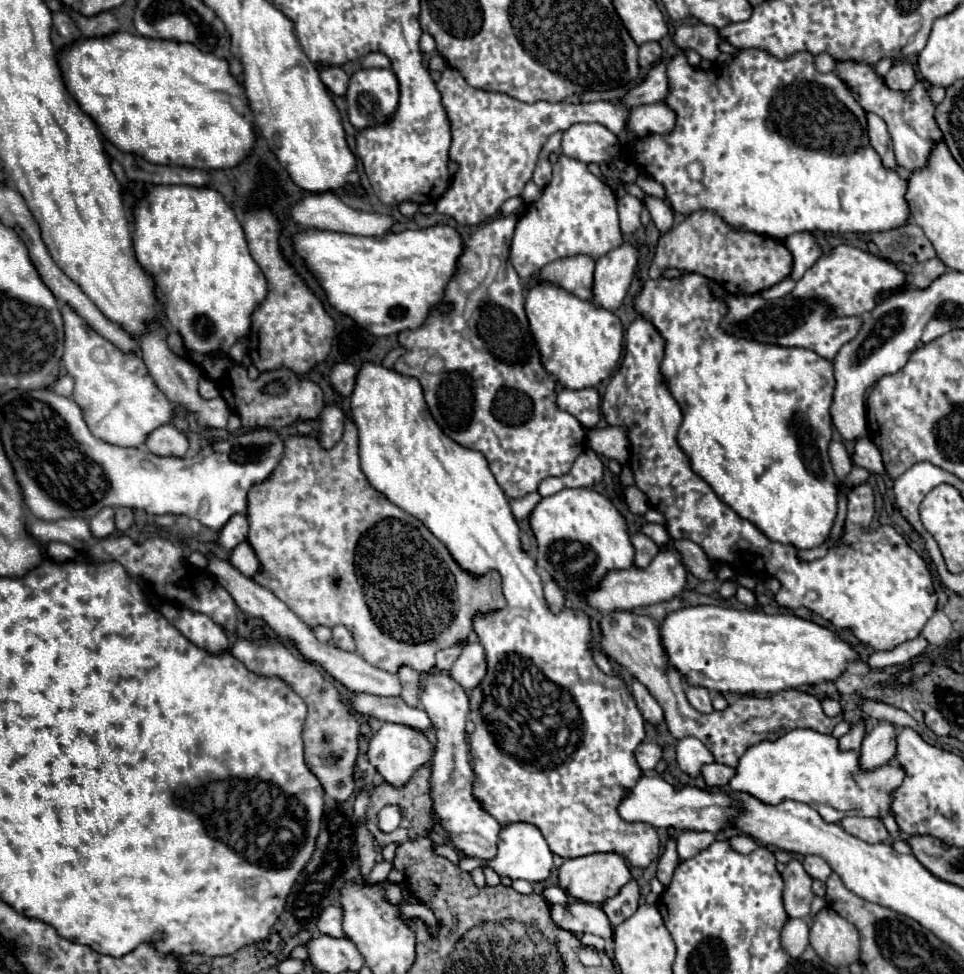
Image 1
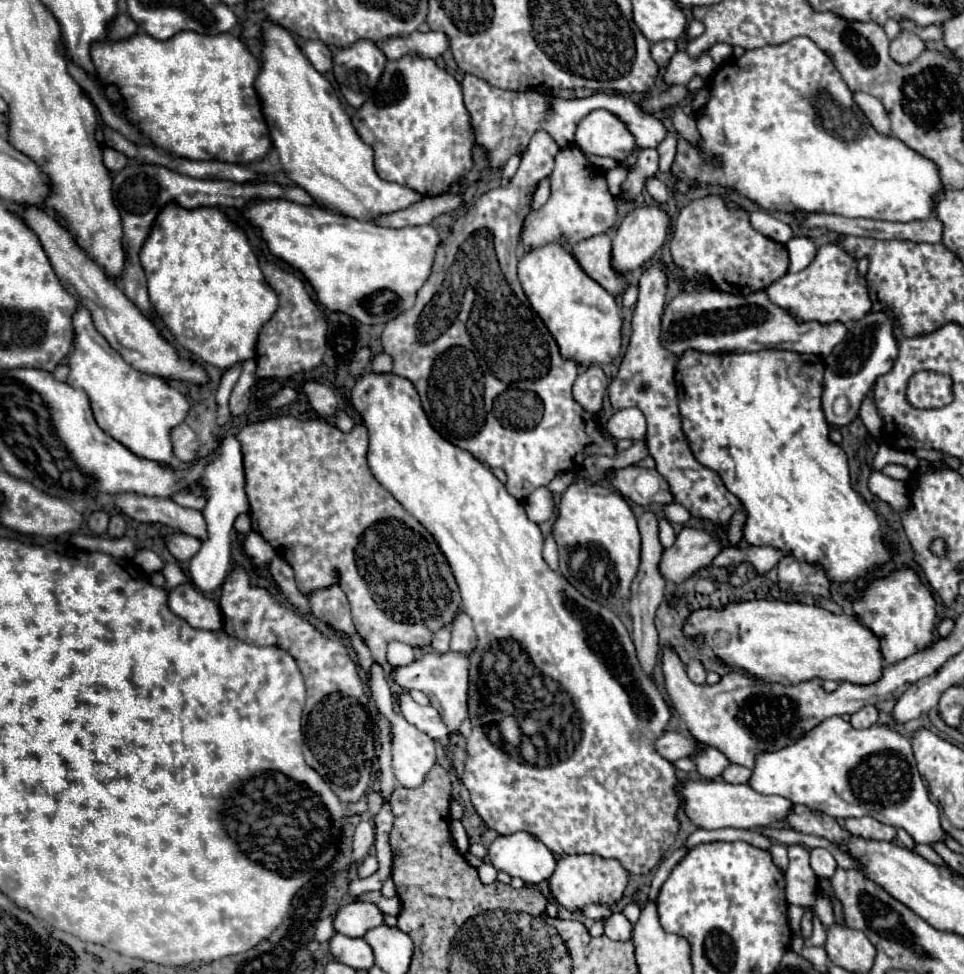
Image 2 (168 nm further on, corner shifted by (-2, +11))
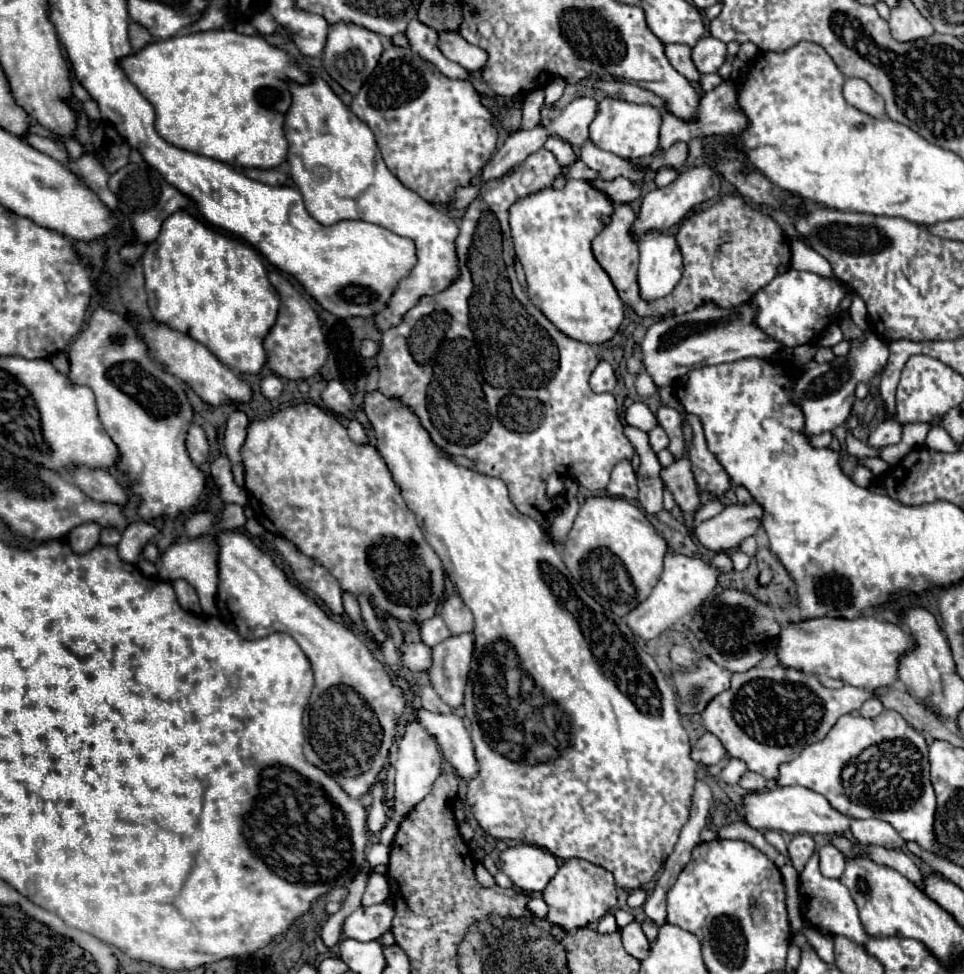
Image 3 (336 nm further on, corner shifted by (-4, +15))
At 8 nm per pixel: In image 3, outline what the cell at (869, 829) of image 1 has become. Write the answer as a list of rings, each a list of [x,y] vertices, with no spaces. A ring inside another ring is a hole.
[[[854,819],[852,835],[862,845],[880,845],[886,849],[900,849],[904,845],[898,831],[890,823],[878,819]]]

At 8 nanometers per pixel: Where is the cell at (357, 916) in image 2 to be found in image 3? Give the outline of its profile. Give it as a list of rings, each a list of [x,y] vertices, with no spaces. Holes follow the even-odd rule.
[[[384,901],[370,907],[358,907],[344,923],[344,935],[356,941],[380,939],[392,923],[394,907]]]

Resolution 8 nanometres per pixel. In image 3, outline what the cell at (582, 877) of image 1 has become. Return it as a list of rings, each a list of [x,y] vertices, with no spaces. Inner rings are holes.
[[[570,859],[558,869],[550,885],[546,885],[546,889],[542,891],[542,899],[548,905],[546,919],[552,925],[564,929],[566,933],[576,933],[578,929],[600,921],[606,913],[610,913],[616,907],[618,887],[614,885],[614,877],[610,877],[606,869],[590,865],[582,859]]]

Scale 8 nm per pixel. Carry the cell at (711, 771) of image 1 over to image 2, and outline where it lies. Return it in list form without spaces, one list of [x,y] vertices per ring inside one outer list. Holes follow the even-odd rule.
[[[730,763],[730,765],[724,769],[722,779],[728,781],[728,783],[746,783],[748,777],[750,777],[750,773],[752,773],[750,769],[746,769],[746,767],[742,767],[742,765]]]

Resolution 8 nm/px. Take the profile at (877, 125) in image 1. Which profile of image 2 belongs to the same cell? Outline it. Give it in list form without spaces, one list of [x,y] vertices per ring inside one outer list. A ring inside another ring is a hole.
[[[854,93],[854,101],[860,105],[860,109],[864,111],[864,115],[870,119],[872,127],[880,135],[890,135],[890,119],[888,119],[888,113],[886,113],[884,105],[880,103],[880,99],[876,99],[868,93]]]

